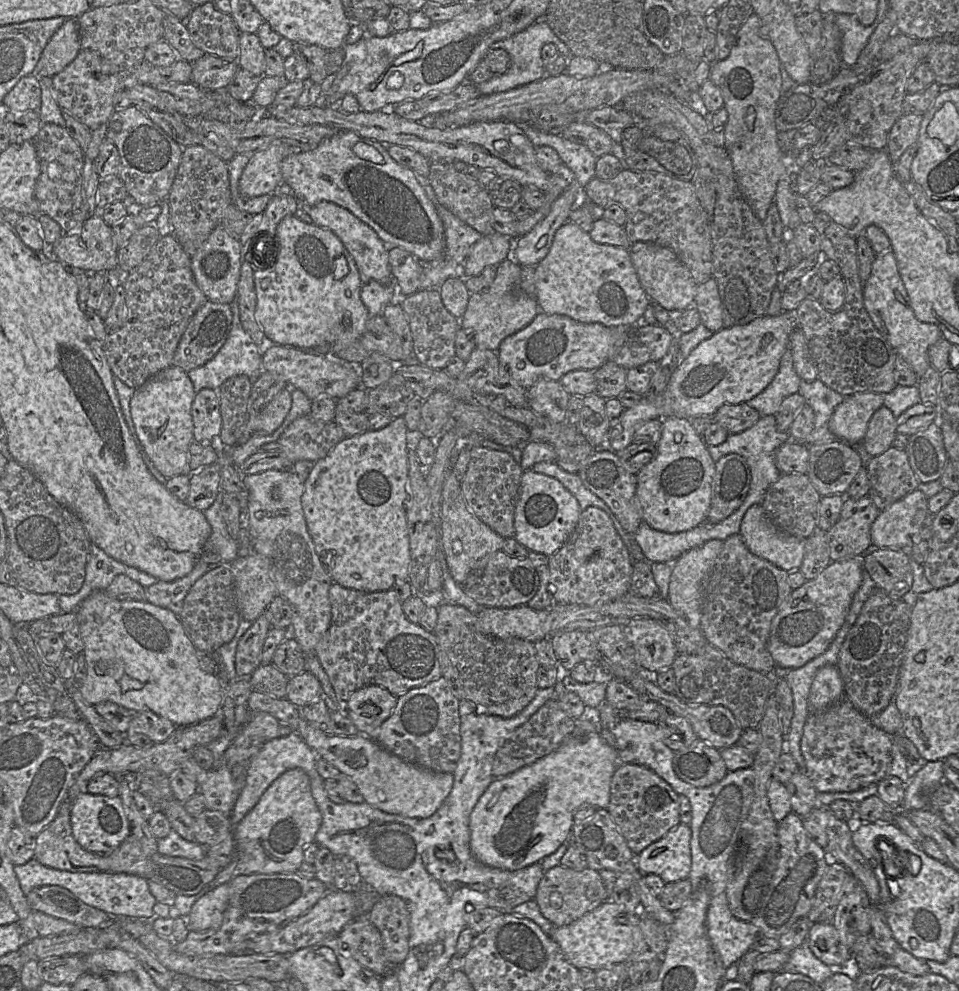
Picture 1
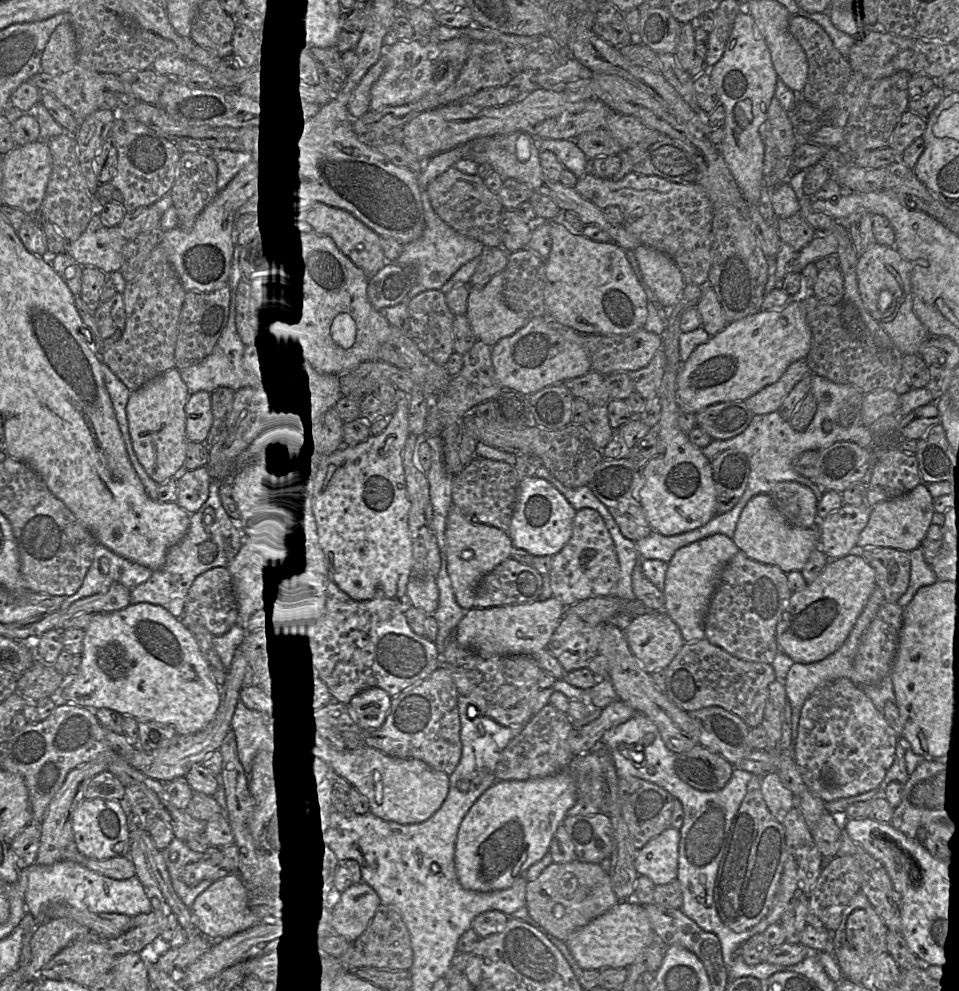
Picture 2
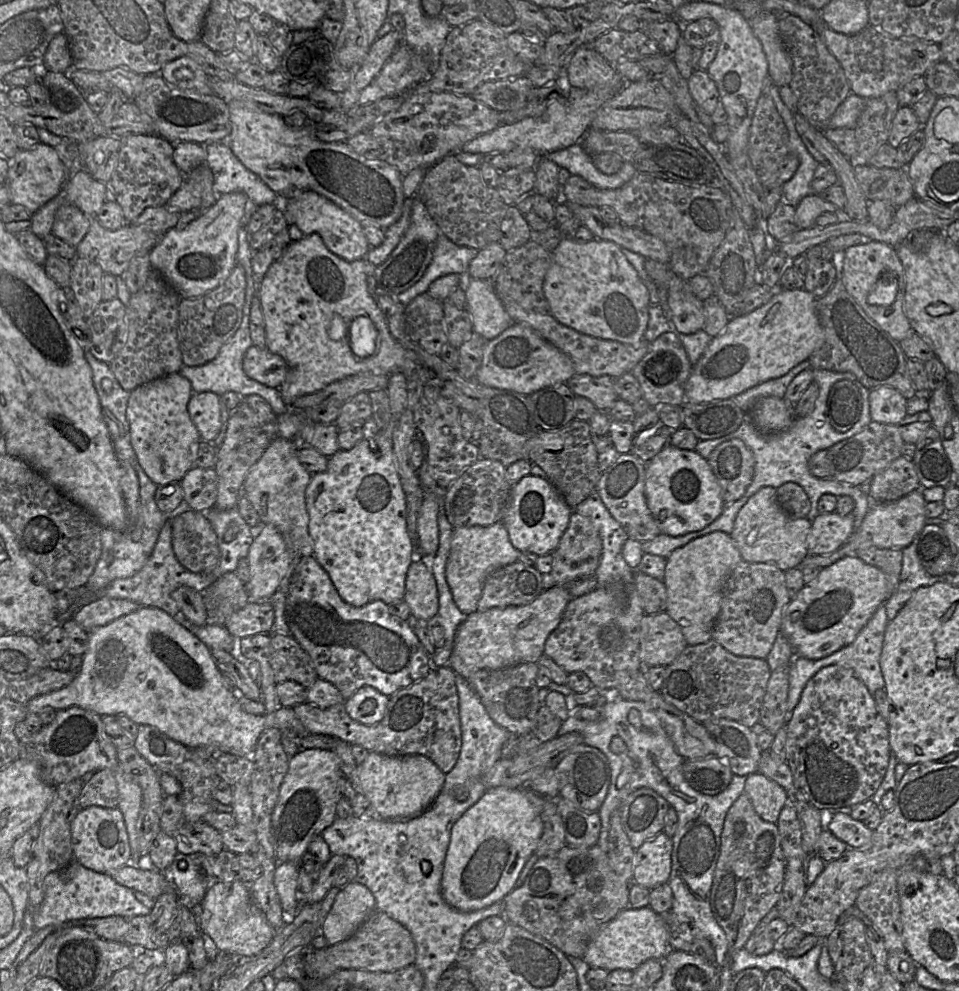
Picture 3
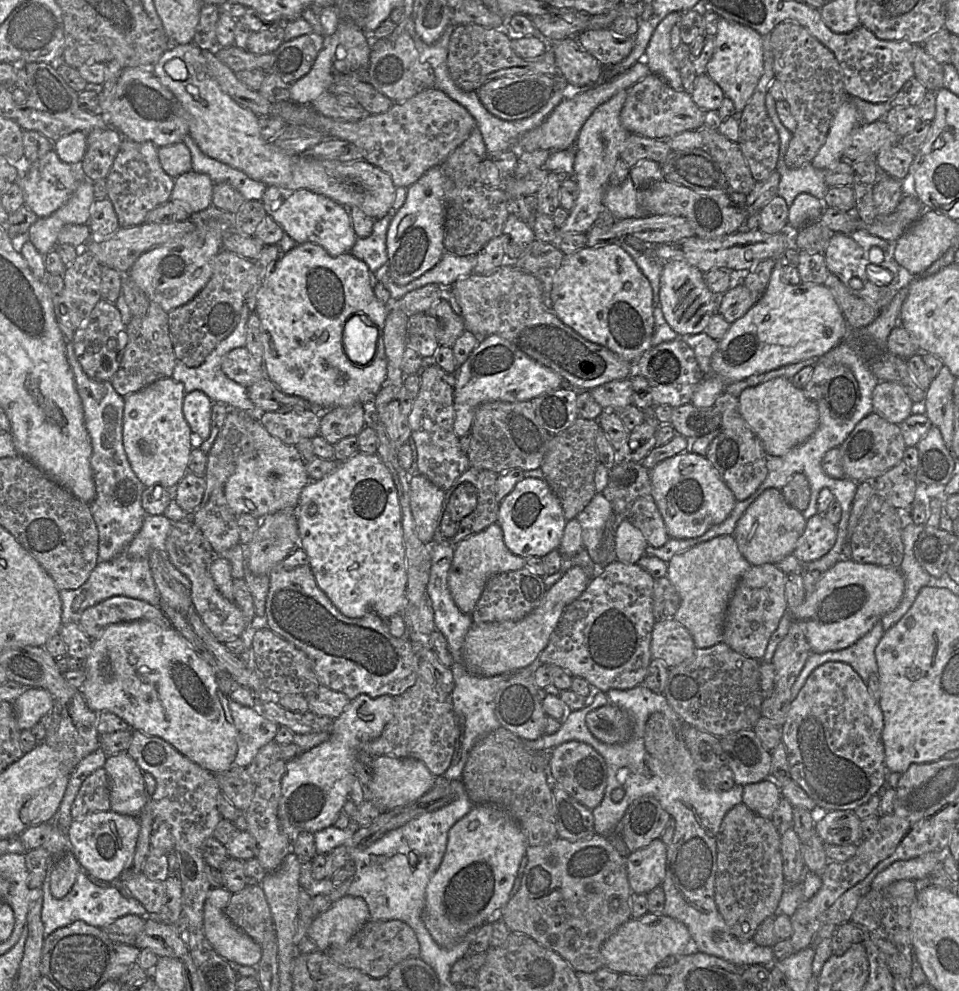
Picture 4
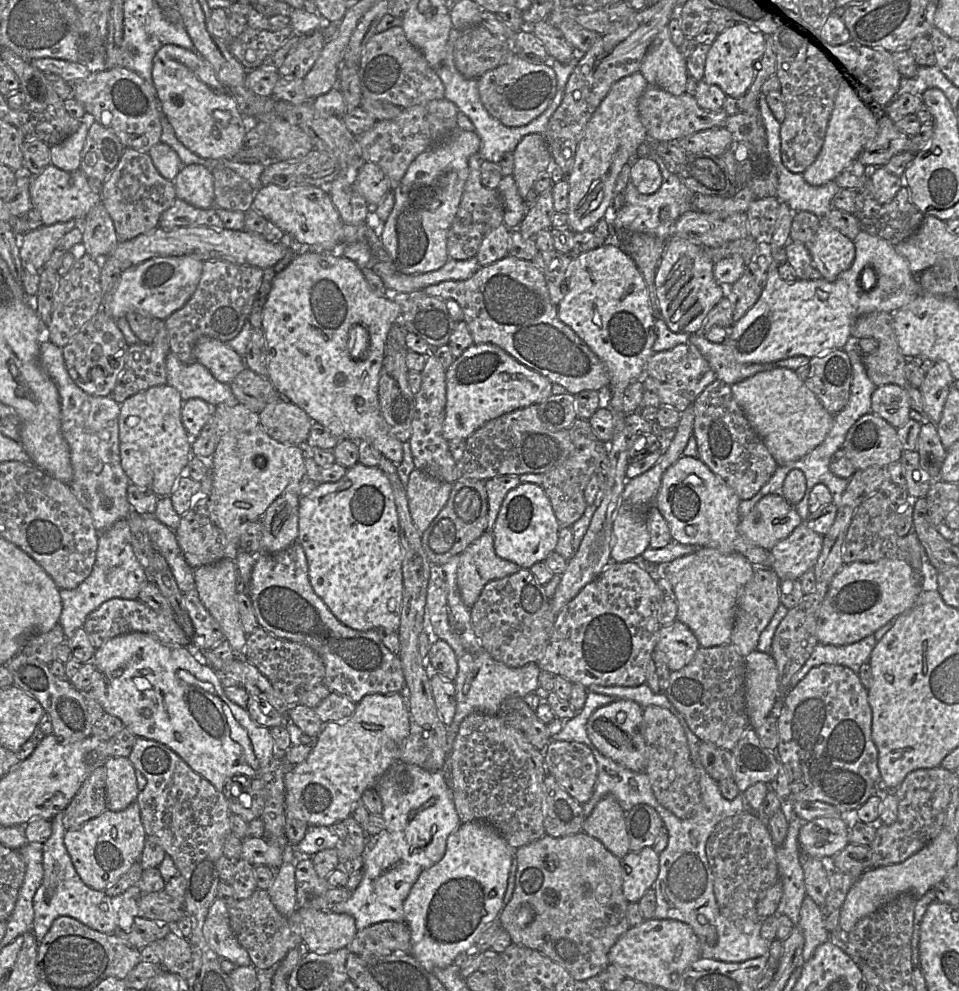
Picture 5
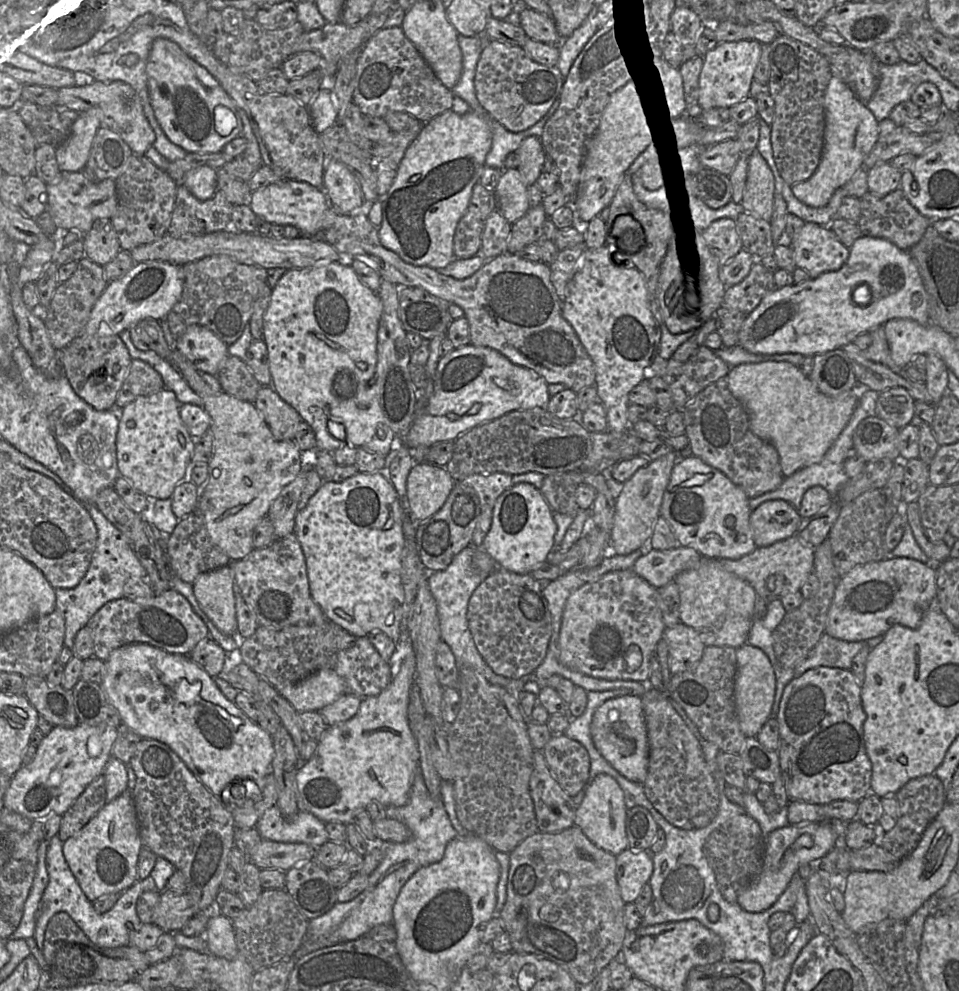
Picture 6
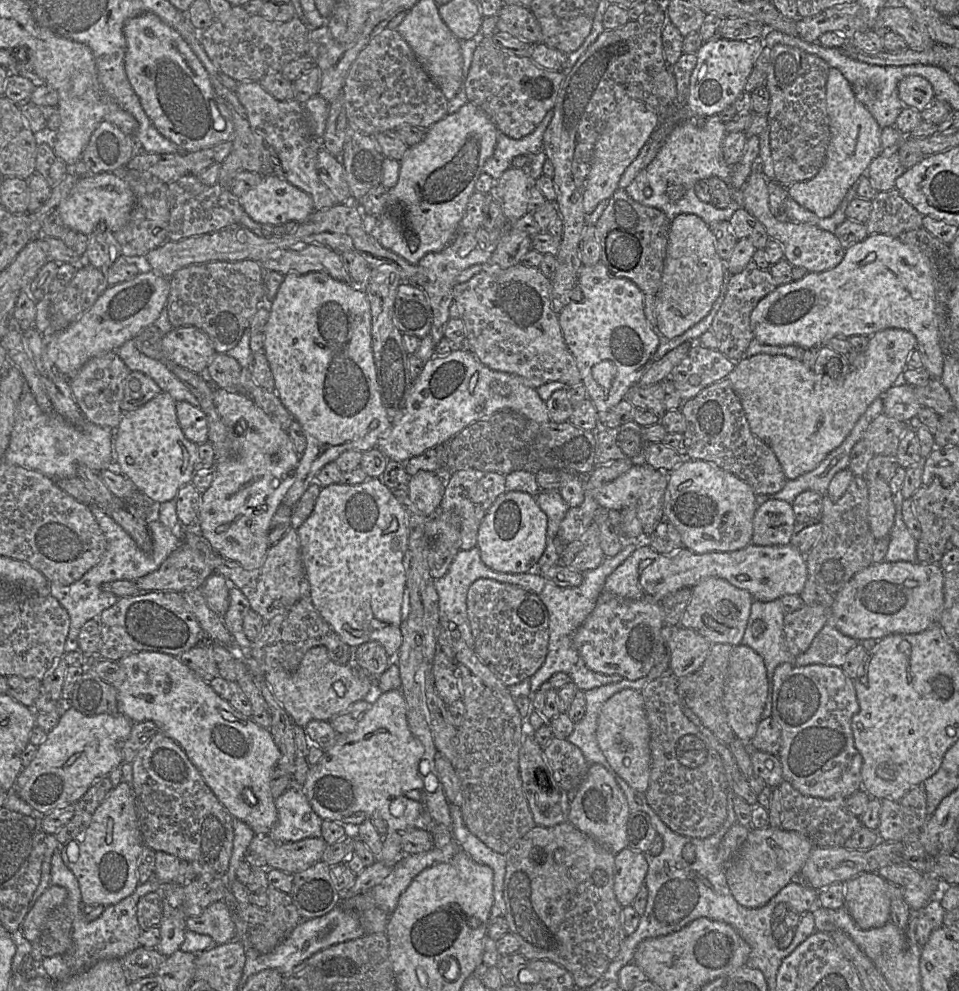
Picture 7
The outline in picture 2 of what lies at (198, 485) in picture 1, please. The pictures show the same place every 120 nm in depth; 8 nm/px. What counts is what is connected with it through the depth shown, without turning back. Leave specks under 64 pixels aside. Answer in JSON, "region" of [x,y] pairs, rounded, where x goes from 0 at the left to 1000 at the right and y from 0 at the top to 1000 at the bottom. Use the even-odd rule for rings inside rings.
{"region":[[[211,471],[202,474],[190,475],[186,478],[187,503],[184,507],[198,520],[210,515],[219,498],[221,474]]]}

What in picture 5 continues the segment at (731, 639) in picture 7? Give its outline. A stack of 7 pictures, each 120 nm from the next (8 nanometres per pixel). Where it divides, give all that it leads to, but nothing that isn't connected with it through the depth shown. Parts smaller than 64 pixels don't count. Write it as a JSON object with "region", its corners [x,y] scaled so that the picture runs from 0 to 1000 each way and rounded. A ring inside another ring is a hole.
{"region":[[[729,553],[690,571],[685,582],[697,584],[702,593],[706,603],[706,626],[719,634],[730,653],[740,654],[762,650],[767,617],[785,578],[786,570],[773,559]]]}

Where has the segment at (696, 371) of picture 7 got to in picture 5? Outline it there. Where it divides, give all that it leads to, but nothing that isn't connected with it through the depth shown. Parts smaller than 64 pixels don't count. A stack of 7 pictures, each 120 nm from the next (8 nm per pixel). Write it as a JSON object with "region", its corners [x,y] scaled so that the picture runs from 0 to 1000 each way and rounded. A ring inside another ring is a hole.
{"region":[[[718,345],[708,347],[700,353],[681,356],[672,369],[672,378],[686,384],[689,409],[703,412],[708,416],[721,410],[732,395],[748,382],[737,363]]]}

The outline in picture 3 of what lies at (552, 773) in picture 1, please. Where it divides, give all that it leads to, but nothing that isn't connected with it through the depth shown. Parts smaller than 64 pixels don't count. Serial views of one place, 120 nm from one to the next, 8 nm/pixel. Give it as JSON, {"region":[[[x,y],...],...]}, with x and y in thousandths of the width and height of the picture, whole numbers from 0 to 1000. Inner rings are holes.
{"region":[[[552,795],[508,796],[472,832],[462,872],[460,900],[472,916],[491,920],[510,915],[536,897],[566,840],[566,803]]]}

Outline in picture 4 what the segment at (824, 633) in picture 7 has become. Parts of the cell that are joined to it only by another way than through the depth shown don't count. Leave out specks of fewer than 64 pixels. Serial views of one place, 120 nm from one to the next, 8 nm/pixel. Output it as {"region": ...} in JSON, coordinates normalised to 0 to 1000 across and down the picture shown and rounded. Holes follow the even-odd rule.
{"region":[[[918,626],[892,650],[881,655],[859,659],[846,659],[825,694],[825,707],[831,703],[847,677],[865,667],[877,667],[885,670],[898,685],[904,689],[908,681],[914,680],[916,673],[912,664],[912,655],[922,638]]]}

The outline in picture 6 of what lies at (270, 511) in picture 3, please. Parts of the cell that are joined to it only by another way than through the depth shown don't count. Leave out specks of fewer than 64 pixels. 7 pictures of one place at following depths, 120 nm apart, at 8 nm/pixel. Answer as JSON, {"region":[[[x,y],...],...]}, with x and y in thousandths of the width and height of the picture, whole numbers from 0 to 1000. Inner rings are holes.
{"region":[[[184,351],[178,353],[179,368],[191,379],[198,392],[211,403],[212,412],[219,420],[219,436],[222,439],[222,457],[217,467],[217,483],[210,492],[206,512],[213,521],[217,539],[241,566],[257,563],[264,555],[264,537],[269,528],[279,520],[283,509],[294,493],[311,478],[326,467],[312,453],[307,444],[290,445],[272,417],[264,407],[247,403],[233,396],[224,396],[212,382],[210,375]]]}

